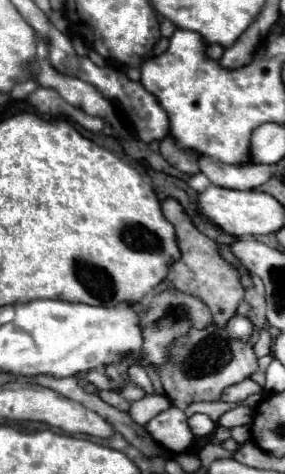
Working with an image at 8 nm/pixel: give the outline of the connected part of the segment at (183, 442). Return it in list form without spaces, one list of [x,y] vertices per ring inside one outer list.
[[[171,407],[157,417],[153,417],[147,425],[145,431],[167,451],[171,453],[187,453],[195,447],[197,437],[191,433],[187,425],[187,417],[181,409]]]

